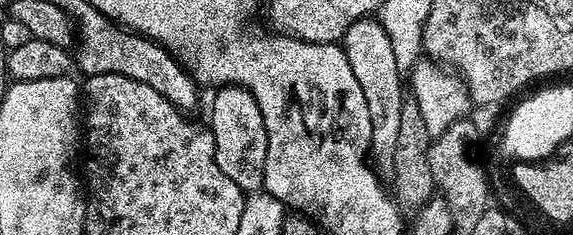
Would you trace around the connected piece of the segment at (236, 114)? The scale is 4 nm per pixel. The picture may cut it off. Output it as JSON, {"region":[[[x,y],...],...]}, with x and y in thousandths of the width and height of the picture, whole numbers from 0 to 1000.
{"region":[[[387,366],[379,379],[366,443],[363,540],[373,570],[373,668],[377,706],[431,821],[442,826],[457,800],[461,689],[468,655],[468,570],[461,536],[461,485],[447,451],[447,417],[429,374]]]}

